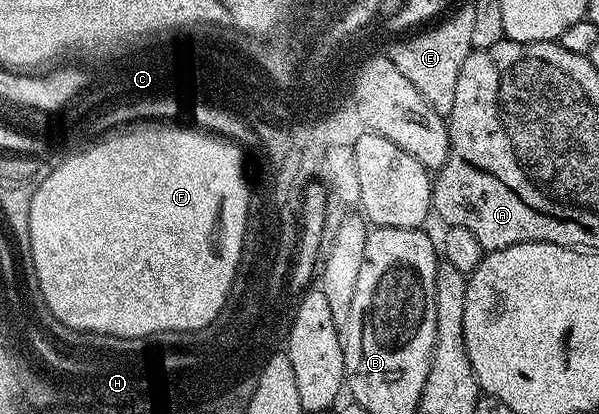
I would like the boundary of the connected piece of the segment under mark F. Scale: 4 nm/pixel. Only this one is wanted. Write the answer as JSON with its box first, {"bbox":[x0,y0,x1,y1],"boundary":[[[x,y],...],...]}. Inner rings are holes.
{"bbox":[26,123,250,338],"boundary":[[[144,123],[139,127],[113,132],[101,139],[92,153],[76,157],[63,169],[53,168],[49,177],[38,187],[30,203],[26,249],[32,258],[32,272],[39,296],[46,303],[49,314],[66,327],[84,333],[103,333],[106,337],[130,338],[154,337],[157,333],[193,333],[213,322],[213,314],[224,297],[224,288],[234,281],[240,257],[245,251],[244,231],[250,183],[244,178],[244,157],[236,141],[200,127],[190,128],[183,129],[180,123]]]}

